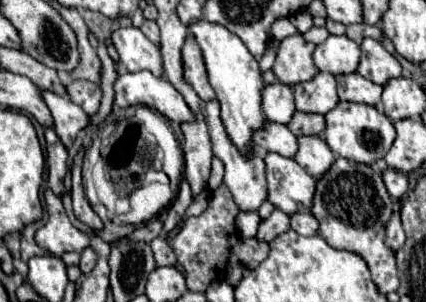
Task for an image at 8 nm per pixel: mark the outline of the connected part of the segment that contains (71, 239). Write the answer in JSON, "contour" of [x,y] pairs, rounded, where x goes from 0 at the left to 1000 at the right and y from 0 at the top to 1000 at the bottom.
{"contour":[[[106,626],[106,679],[115,725],[82,778],[92,818],[138,851],[153,831],[195,831],[209,818],[209,785],[162,732],[143,652],[120,626]]]}

